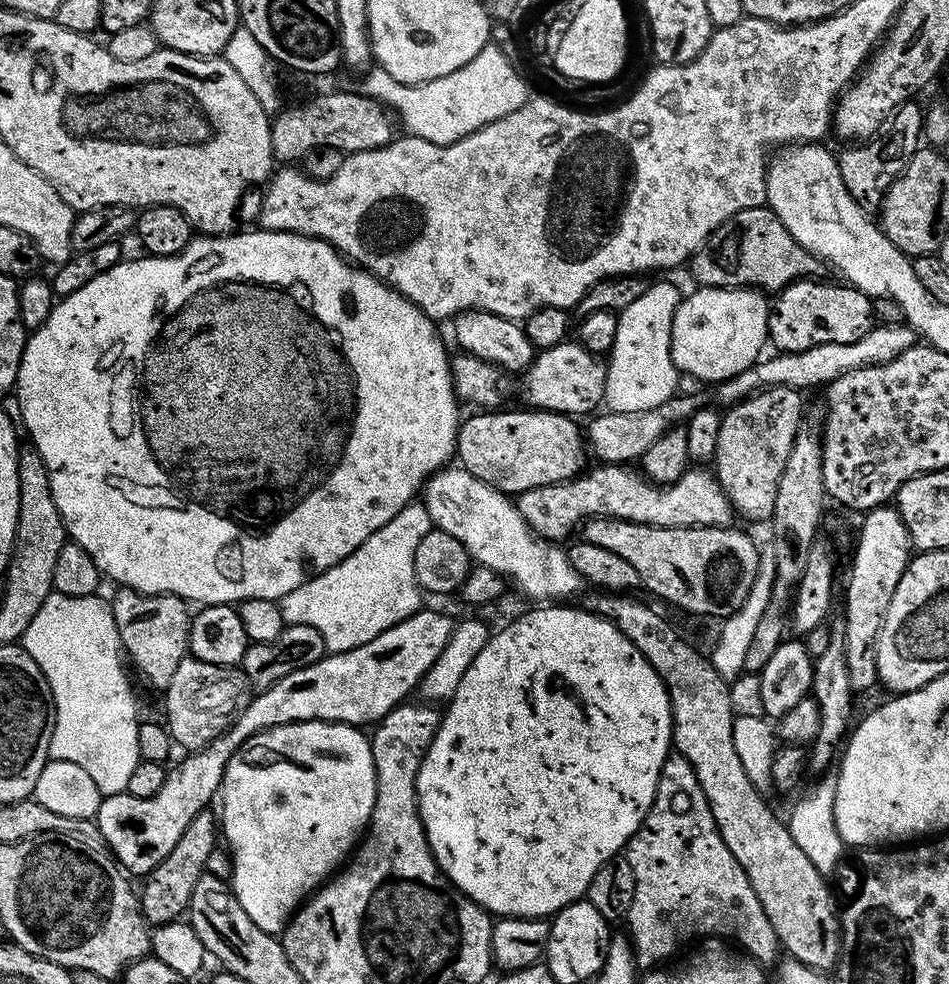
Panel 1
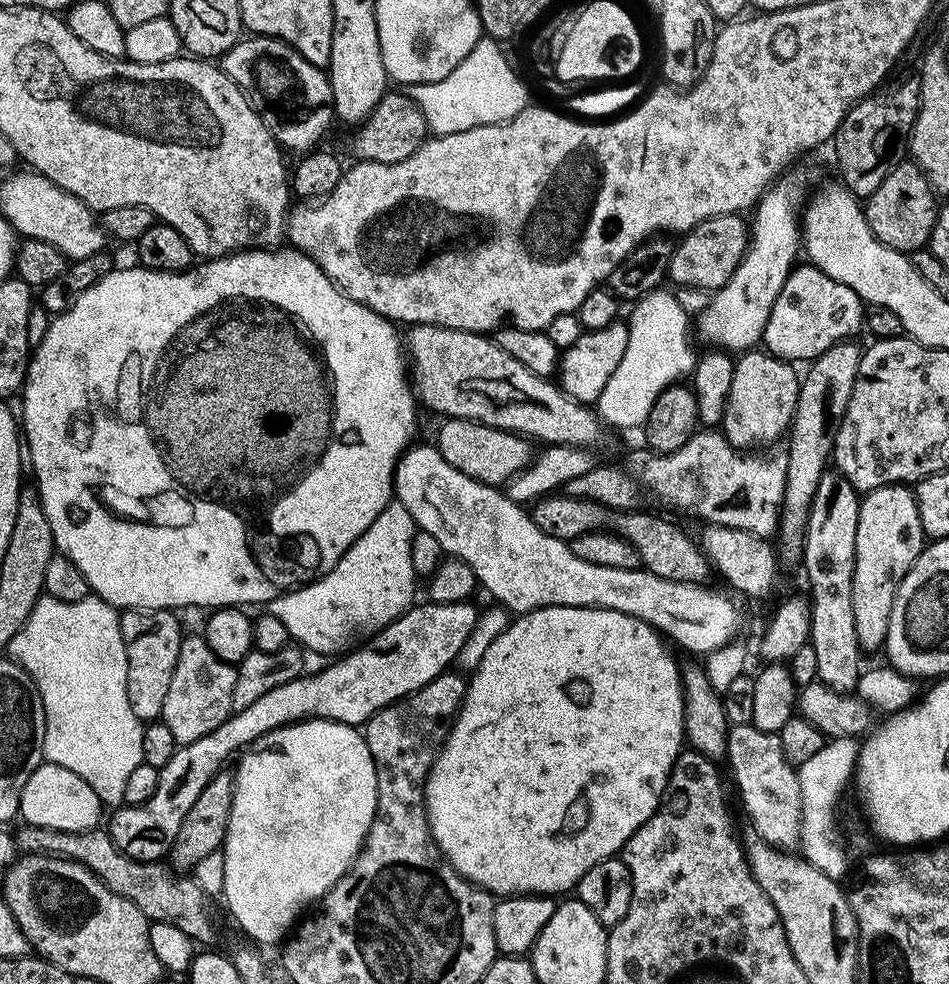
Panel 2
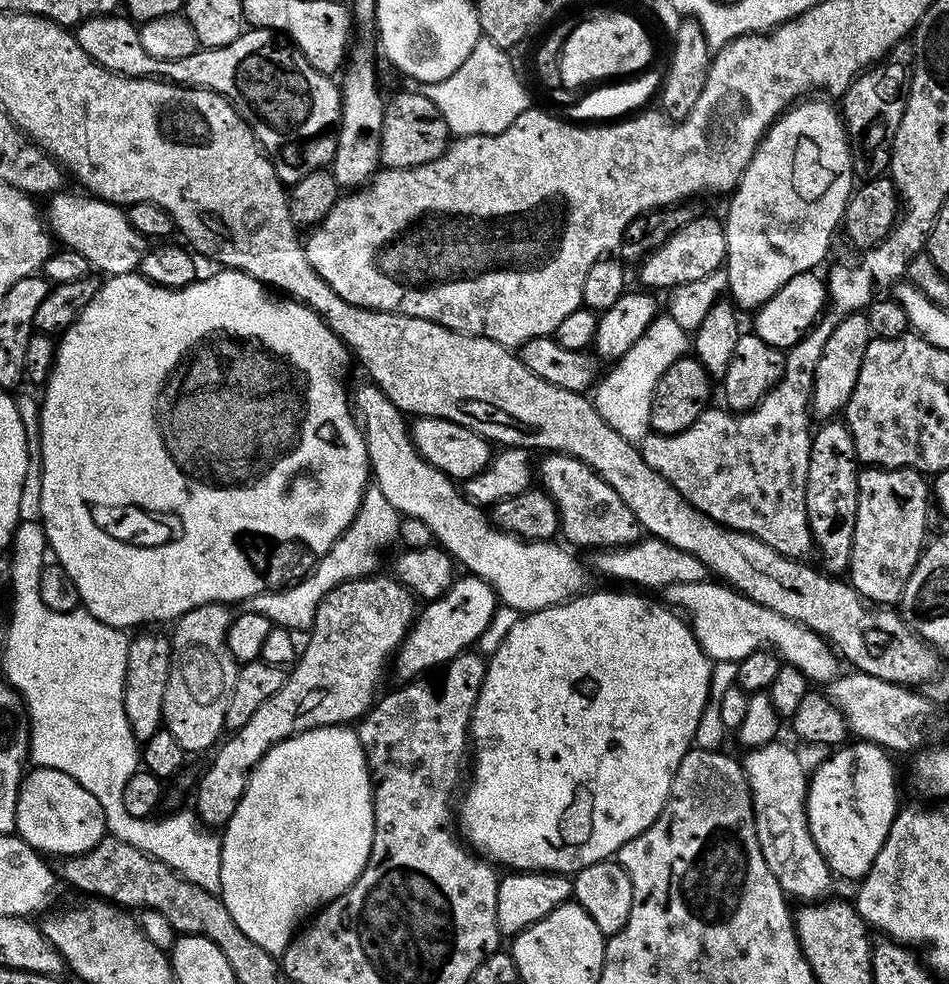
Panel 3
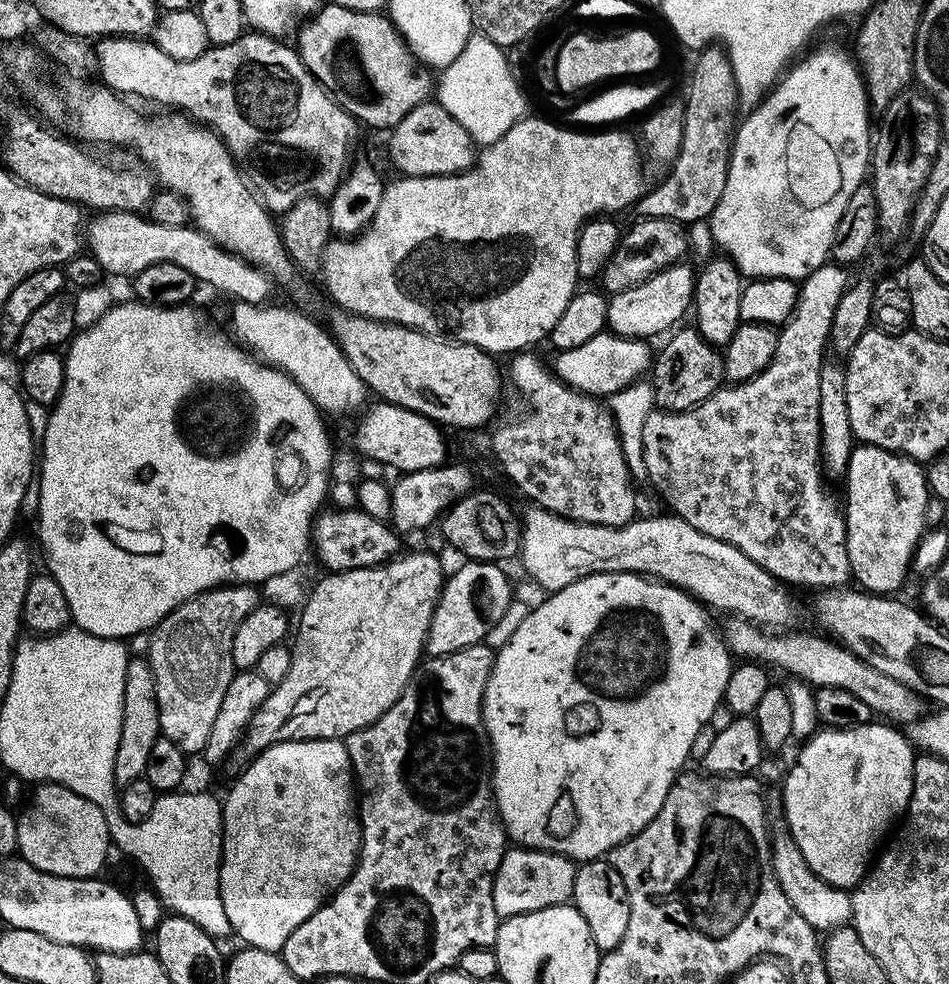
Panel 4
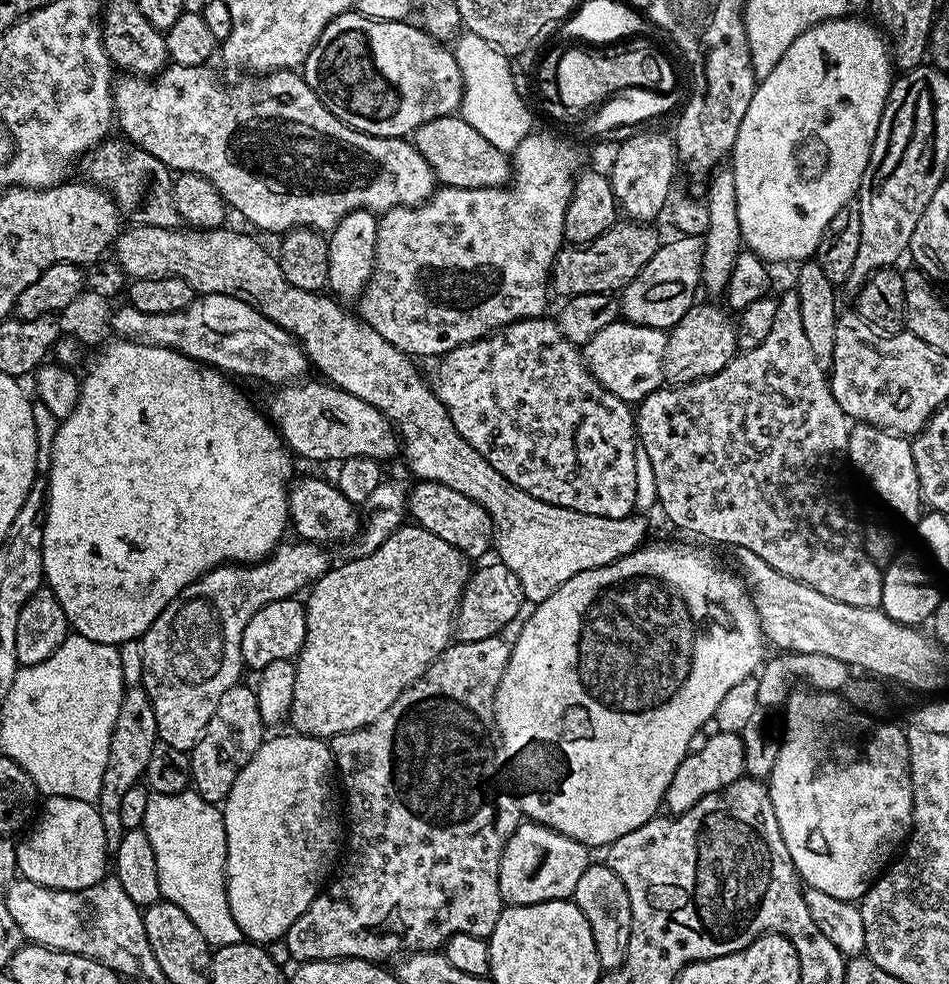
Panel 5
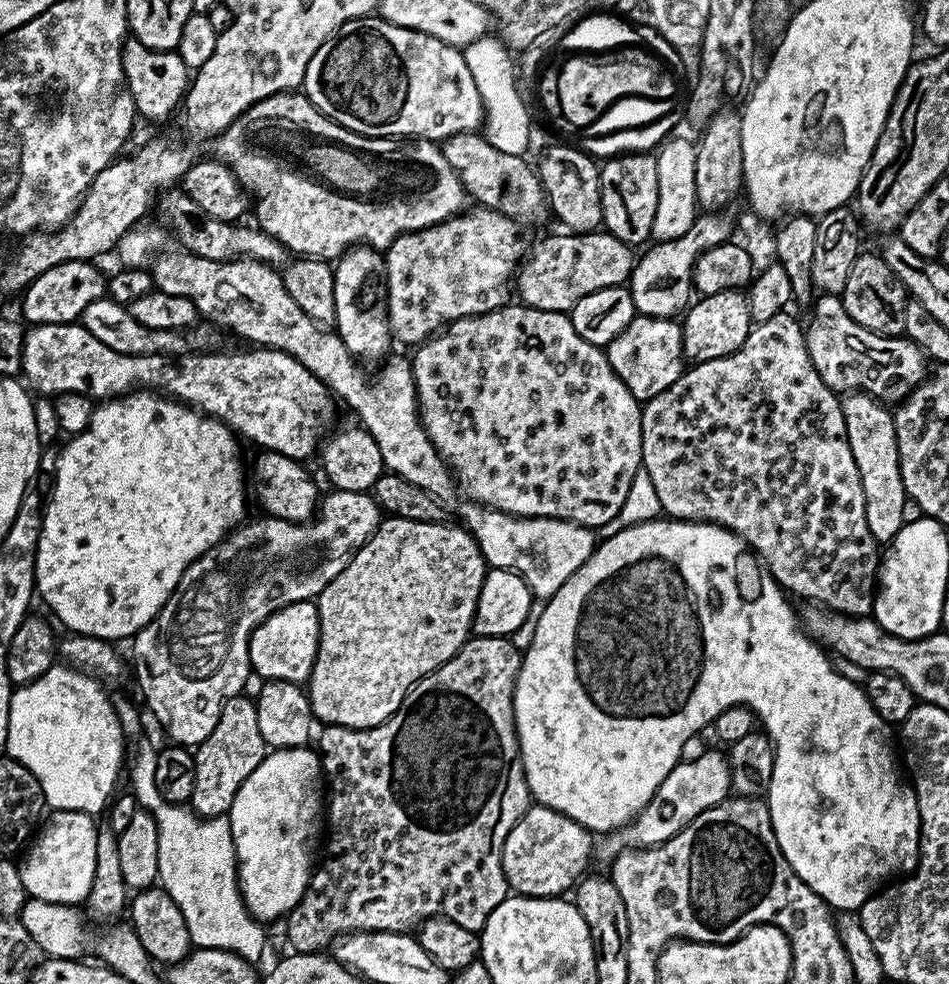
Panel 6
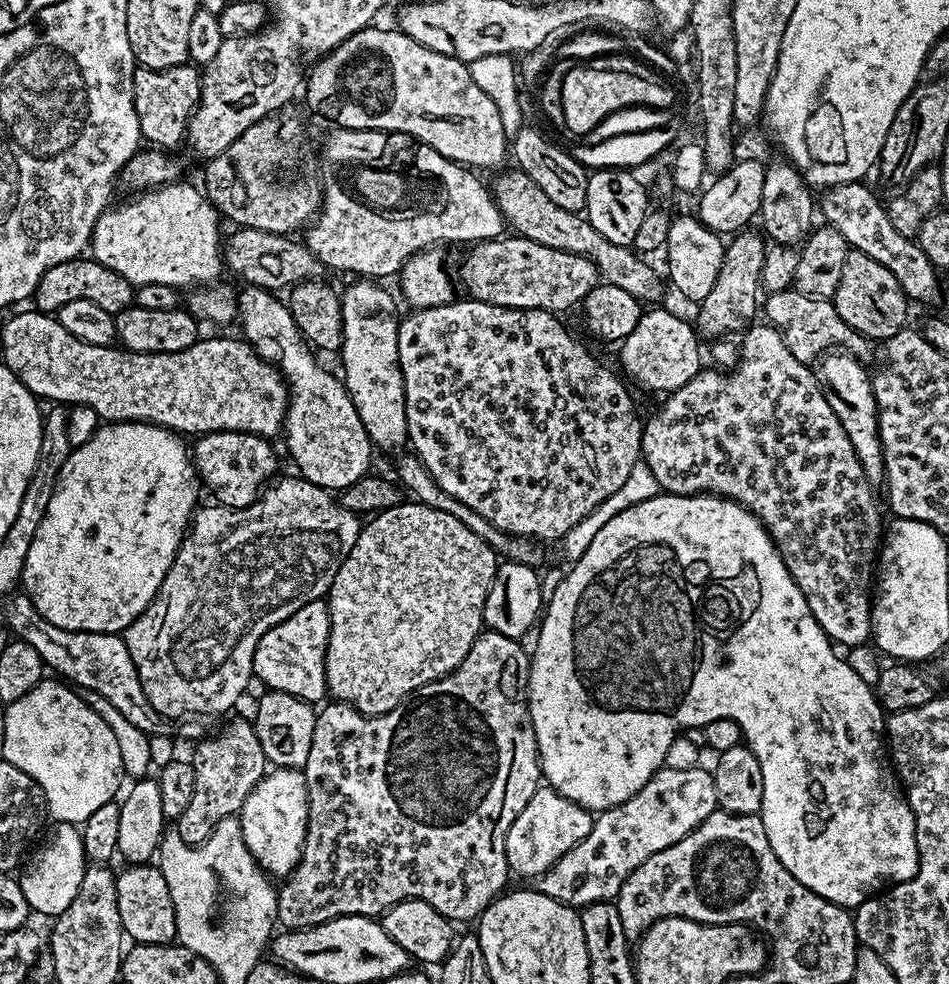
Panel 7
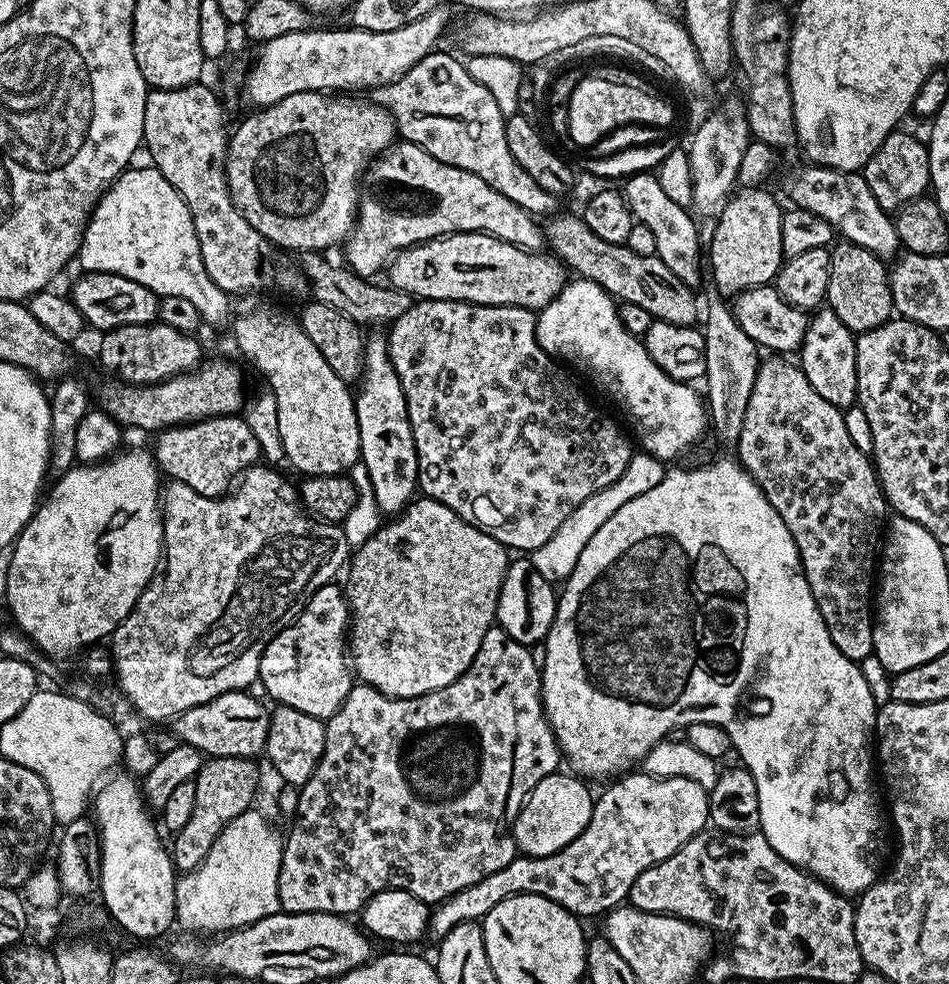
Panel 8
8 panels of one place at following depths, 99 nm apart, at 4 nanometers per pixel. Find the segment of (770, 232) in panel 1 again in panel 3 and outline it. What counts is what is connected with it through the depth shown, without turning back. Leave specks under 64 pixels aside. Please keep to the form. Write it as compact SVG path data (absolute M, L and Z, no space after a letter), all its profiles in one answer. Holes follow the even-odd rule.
M697 215L695 220L686 222L674 235L666 238L666 242L651 249L647 255L640 264L640 280L645 284L641 284L645 289L669 290L682 283L694 282L695 279L704 278L725 267L728 247L724 237L724 225L712 216Z

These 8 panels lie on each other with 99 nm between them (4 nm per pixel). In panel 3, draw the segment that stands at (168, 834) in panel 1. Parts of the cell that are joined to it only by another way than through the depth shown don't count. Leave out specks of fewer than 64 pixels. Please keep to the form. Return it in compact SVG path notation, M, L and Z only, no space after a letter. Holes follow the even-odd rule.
M464 574L461 580L459 577L449 586L445 596L427 601L413 619L412 627L394 653L394 668L396 664L396 672L401 676L399 679L407 682L423 677L460 652L469 651L482 630L490 626L490 618L497 606L496 591L485 580L471 574Z

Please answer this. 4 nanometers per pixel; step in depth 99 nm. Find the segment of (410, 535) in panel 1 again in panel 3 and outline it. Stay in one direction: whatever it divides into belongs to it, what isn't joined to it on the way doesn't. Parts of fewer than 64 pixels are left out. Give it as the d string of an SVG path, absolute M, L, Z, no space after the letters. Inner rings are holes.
M375 486L365 488L356 517L334 542L334 546L330 546L328 553L316 563L315 568L311 569L303 580L297 580L286 588L254 594L249 600L243 601L243 611L262 614L262 618L266 618L277 628L311 629L316 608L322 602L322 598L326 598L326 594L334 590L334 586L347 580L358 580L361 576L371 576L377 571L376 563L380 560L380 551L390 547L392 543L397 543L401 519L394 506L386 502L386 494L382 494L382 490Z

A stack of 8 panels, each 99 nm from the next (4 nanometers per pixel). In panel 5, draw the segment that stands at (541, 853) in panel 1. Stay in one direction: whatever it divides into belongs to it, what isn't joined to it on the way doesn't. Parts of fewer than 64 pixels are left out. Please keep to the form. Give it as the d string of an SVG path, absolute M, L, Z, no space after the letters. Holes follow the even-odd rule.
M668 544L661 548L648 547L641 546L630 555L618 558L613 564L574 574L574 578L558 586L550 598L535 605L522 634L518 634L518 638L511 644L510 662L496 691L498 728L504 739L504 749L508 751L509 757L514 758L515 775L516 772L520 775L518 799L521 813L531 823L553 828L555 832L574 838L592 850L600 847L603 849L622 838L622 834L638 830L638 826L647 824L661 811L659 808L664 804L670 778L674 778L674 770L678 770L689 753L690 738L701 731L704 722L715 717L722 697L734 686L749 679L761 667L766 656L766 641L751 599L744 596L740 602L740 628L732 621L727 606L723 604L724 596L720 592L734 592L738 588L728 575L719 572L714 565L707 564L696 552L683 552Z

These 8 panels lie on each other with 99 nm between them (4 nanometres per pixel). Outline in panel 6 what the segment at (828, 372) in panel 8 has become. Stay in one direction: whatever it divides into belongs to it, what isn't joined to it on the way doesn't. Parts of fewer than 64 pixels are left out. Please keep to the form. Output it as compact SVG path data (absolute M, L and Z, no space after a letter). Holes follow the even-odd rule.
M849 391L841 399L842 418L846 422L846 438L850 442L850 454L854 454L854 462L858 466L858 474L862 478L862 494L866 498L866 526L870 526L870 534L878 542L892 540L898 530L906 523L904 504L909 498L902 486L902 470L898 458L898 438L896 437L896 418L891 411L887 412L885 405L874 396L865 392Z

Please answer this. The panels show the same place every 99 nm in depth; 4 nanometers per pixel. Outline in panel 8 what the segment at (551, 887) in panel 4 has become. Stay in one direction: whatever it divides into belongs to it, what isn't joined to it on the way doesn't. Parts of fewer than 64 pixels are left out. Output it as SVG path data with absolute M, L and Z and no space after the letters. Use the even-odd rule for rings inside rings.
M557 770L534 786L512 823L512 837L523 855L549 856L574 842L574 838L586 830L592 813L594 792L583 783L587 784L579 775Z

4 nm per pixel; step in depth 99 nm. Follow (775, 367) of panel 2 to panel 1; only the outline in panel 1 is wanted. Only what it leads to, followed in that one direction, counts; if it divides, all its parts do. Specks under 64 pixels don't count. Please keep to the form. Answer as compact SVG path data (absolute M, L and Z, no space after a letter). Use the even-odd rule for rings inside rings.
M786 386L764 388L731 405L723 413L714 457L714 475L724 487L733 509L748 520L767 521L772 515L786 460L790 458L794 438L802 426L800 415L804 412L804 404L800 396L797 389Z

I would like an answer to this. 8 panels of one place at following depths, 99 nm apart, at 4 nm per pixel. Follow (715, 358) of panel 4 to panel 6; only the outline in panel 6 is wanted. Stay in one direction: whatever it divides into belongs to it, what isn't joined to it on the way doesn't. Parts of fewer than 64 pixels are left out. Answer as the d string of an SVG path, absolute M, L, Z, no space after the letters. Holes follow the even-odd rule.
M724 288L718 294L701 295L699 299L682 316L682 350L689 365L734 354L746 342L748 331L754 326L748 297L743 291Z

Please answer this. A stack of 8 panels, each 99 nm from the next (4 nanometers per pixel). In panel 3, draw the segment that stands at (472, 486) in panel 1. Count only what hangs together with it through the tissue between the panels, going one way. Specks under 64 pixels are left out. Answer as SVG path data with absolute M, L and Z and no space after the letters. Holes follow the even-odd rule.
M363 382L350 396L350 407L359 423L362 425L364 441L368 447L368 466L371 479L382 494L386 494L386 502L394 506L394 510L401 517L417 519L424 522L432 532L432 539L439 547L447 550L449 556L457 565L460 564L471 575L479 580L485 580L494 591L500 604L505 604L515 612L527 614L540 612L549 608L551 604L563 604L569 598L581 595L585 591L589 573L567 552L567 547L559 548L556 542L546 540L522 540L513 536L511 532L504 532L492 523L489 513L481 505L474 503L464 495L458 487L457 481L447 476L442 470L430 466L430 462L423 460L418 450L412 445L410 424L405 413L395 408L382 394L382 390L371 382ZM702 579L698 582L668 584L662 589L662 600L669 608L679 610L687 617L694 638L700 643L709 660L739 662L746 658L746 654L771 650L783 663L794 665L813 685L826 686L836 679L841 671L841 661L832 645L823 636L804 624L794 622L746 598L741 592L729 588L723 582L708 583L707 579Z

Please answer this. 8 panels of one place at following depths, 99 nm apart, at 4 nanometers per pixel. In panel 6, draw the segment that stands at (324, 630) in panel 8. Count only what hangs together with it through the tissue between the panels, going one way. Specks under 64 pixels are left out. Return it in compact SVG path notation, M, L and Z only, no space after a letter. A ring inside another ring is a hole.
M303 600L282 606L270 614L252 631L248 643L250 668L260 675L261 681L285 680L291 684L303 685L312 672L314 658L318 654L320 637L320 619L316 609L316 600Z

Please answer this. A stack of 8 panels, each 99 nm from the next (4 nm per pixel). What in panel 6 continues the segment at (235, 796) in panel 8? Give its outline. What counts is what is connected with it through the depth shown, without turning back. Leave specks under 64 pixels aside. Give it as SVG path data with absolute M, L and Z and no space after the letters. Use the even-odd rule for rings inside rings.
M251 695L232 696L220 707L214 730L210 730L210 738L206 738L195 749L196 773L194 774L194 794L190 807L197 816L227 816L234 794L254 774L258 762L266 755L266 745L262 738L262 730L258 730L258 710L256 701Z

